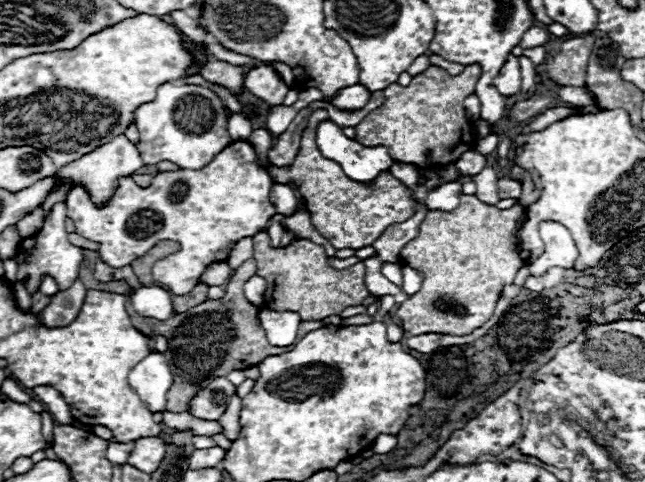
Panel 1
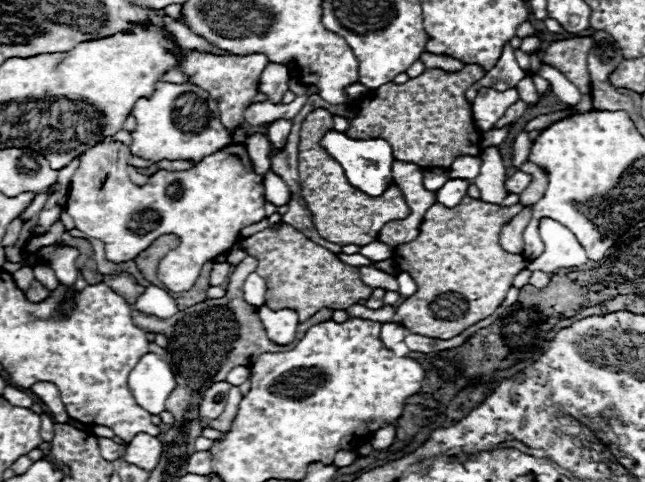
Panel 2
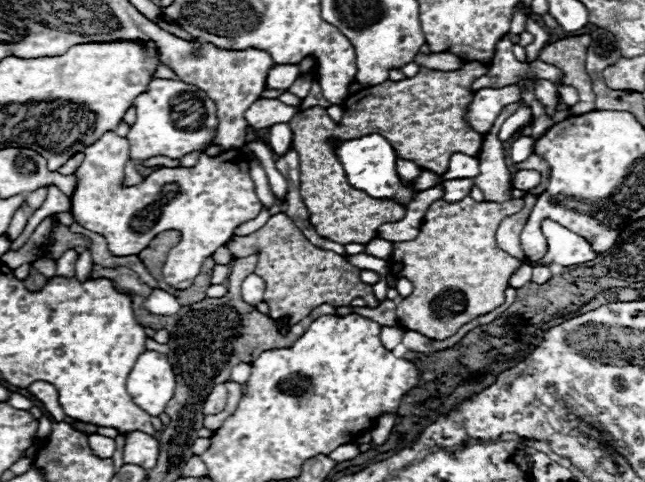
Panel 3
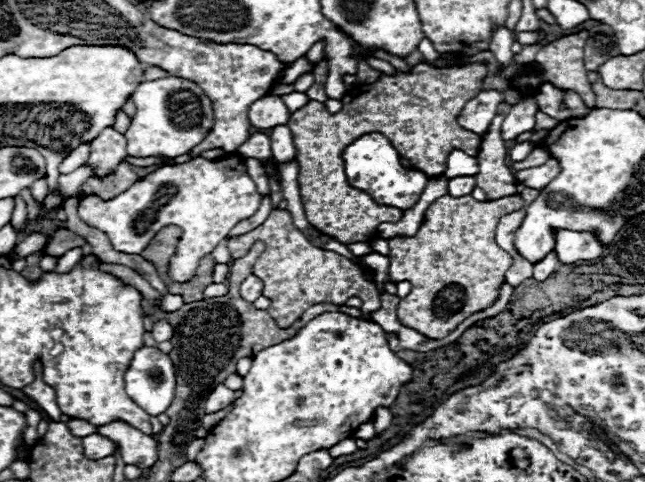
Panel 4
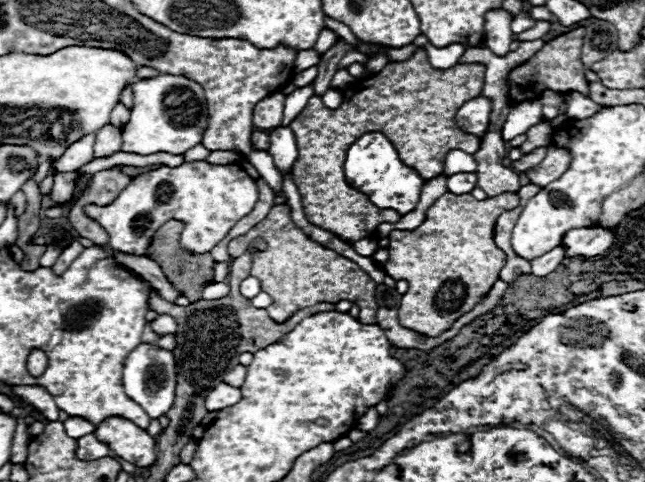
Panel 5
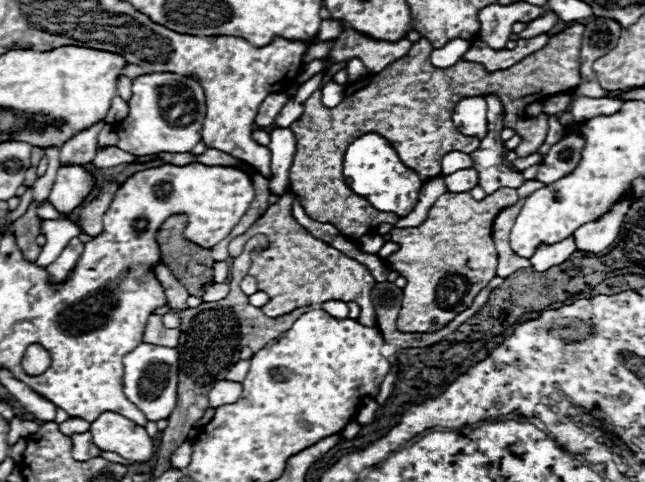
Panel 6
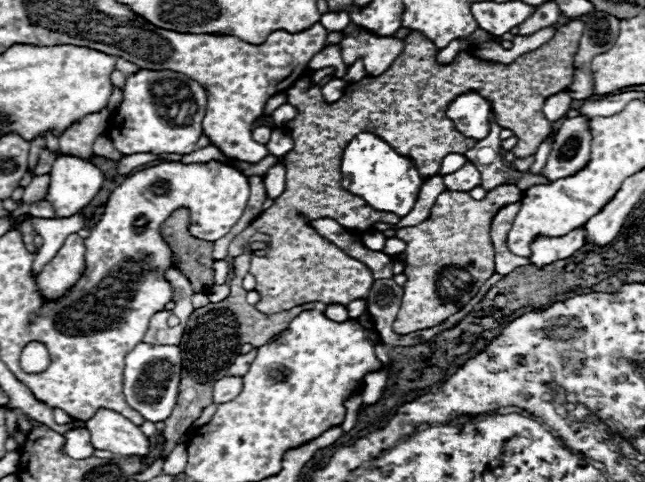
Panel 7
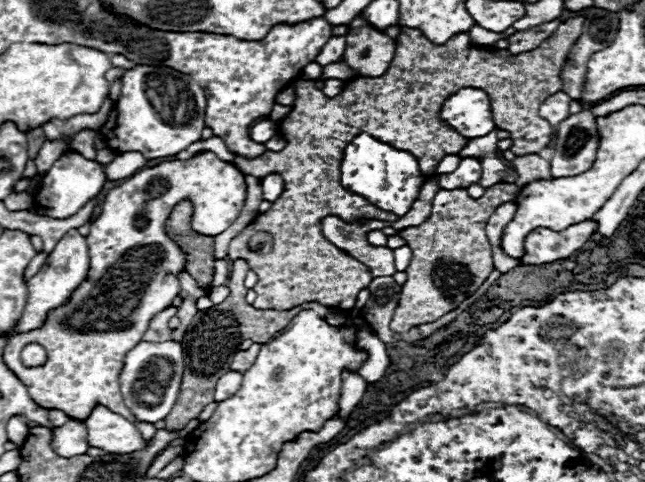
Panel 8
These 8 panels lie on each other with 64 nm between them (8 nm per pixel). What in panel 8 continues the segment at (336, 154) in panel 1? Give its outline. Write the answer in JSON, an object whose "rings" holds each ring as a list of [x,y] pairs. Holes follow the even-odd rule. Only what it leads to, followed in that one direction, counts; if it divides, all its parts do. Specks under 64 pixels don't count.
{"rings":[[[360,134],[352,140],[344,150],[342,158],[342,186],[354,194],[360,194],[370,204],[380,210],[394,212],[396,216],[404,216],[412,202],[418,198],[418,192],[426,176],[420,172],[416,158],[406,150],[396,150],[394,146],[372,138],[370,134]]]}

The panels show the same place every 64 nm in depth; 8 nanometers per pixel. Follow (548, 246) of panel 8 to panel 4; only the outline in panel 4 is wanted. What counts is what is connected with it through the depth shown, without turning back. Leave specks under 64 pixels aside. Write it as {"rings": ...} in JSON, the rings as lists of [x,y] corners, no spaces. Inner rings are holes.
{"rings":[[[550,252],[550,254],[546,254],[542,260],[534,262],[534,278],[536,278],[538,282],[542,282],[542,280],[546,280],[550,274],[554,274],[556,268],[558,268],[558,256],[556,256],[556,252]]]}

